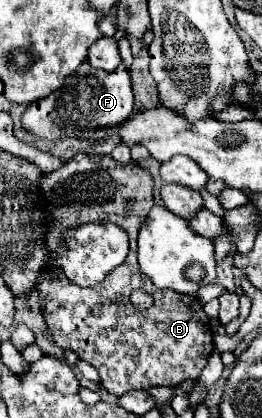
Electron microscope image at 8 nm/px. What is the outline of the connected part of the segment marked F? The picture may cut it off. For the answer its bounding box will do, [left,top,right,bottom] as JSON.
[22,61,134,141]

